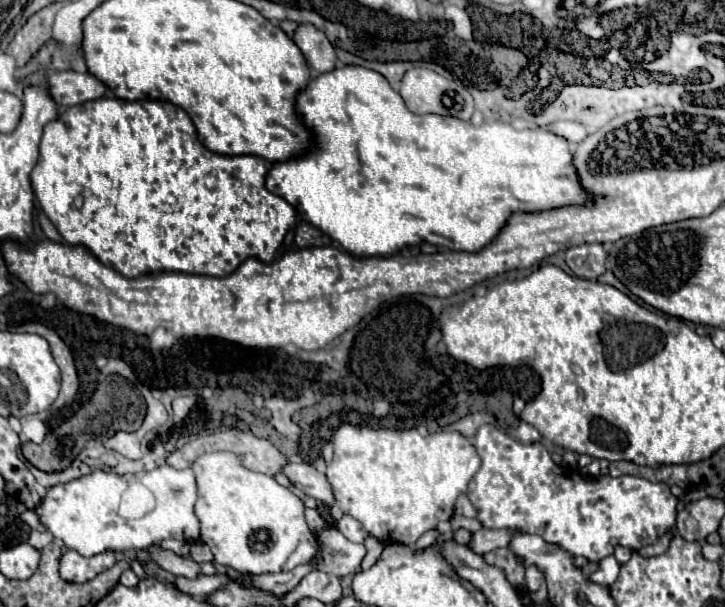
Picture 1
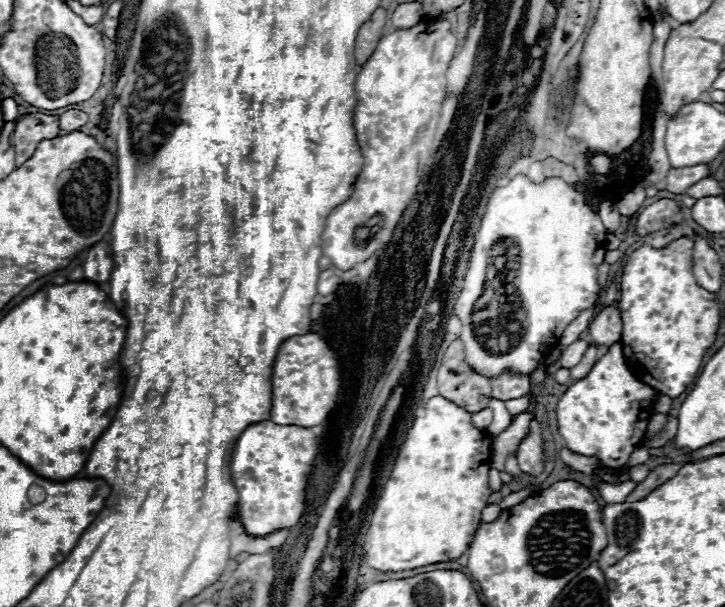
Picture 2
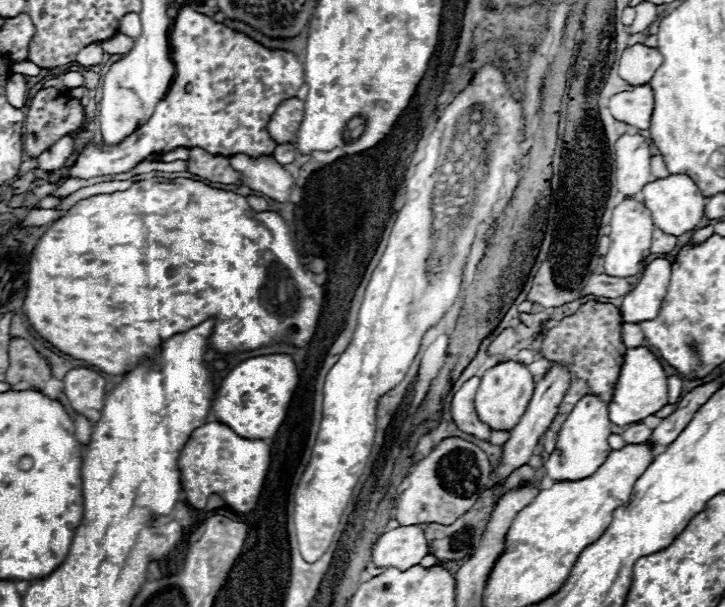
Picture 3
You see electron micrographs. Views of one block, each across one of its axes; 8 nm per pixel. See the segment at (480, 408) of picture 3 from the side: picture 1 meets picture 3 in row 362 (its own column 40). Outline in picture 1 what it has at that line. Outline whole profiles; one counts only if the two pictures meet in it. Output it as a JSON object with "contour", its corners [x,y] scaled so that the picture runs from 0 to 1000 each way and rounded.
{"contour":[[[221,768],[182,791],[130,774],[94,797],[66,804],[61,824],[47,834],[47,843],[74,886],[86,890],[97,906],[113,916],[130,916],[143,906],[201,906],[232,886],[270,893],[276,886],[276,860],[268,847],[268,827],[270,787],[262,771],[243,774],[237,768]]]}

